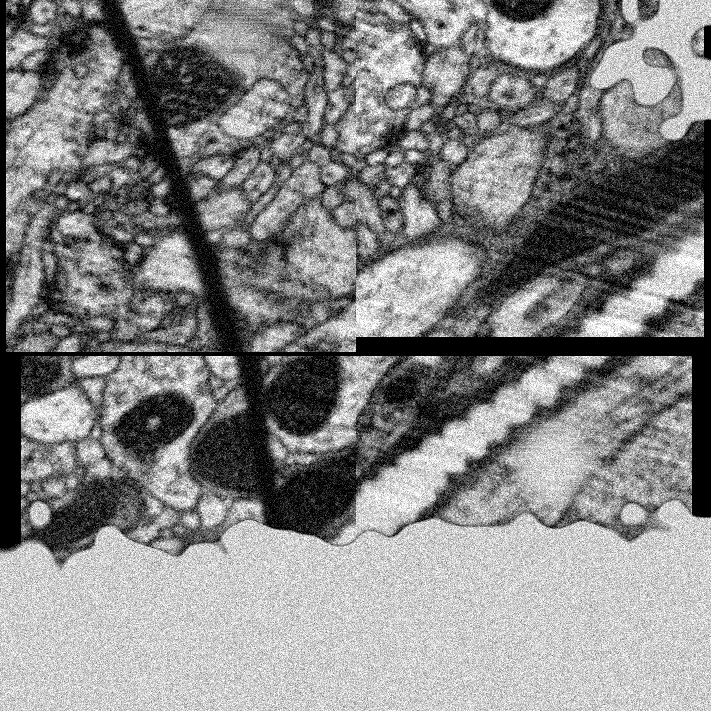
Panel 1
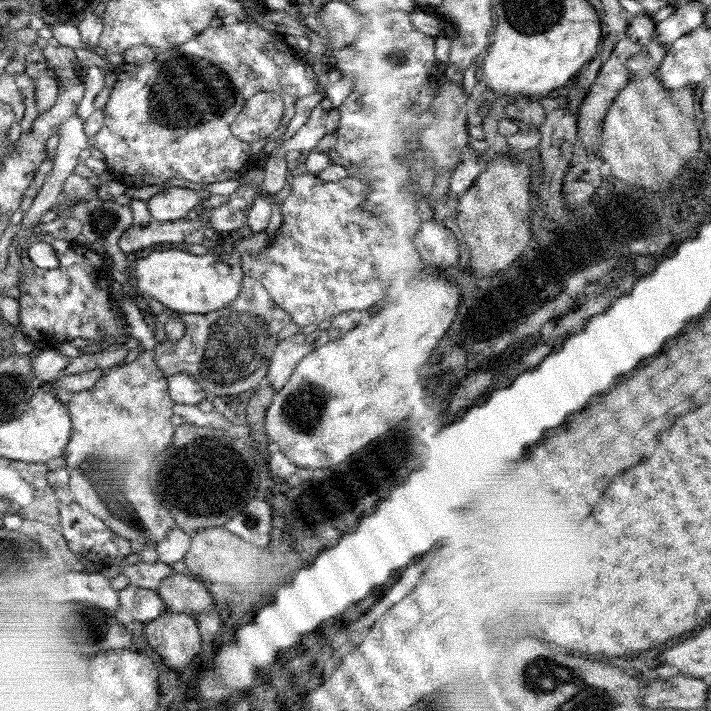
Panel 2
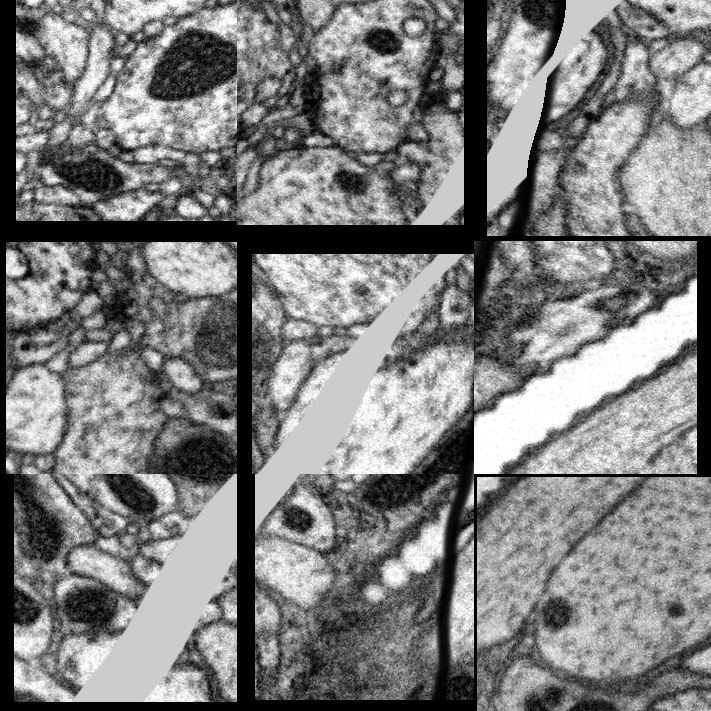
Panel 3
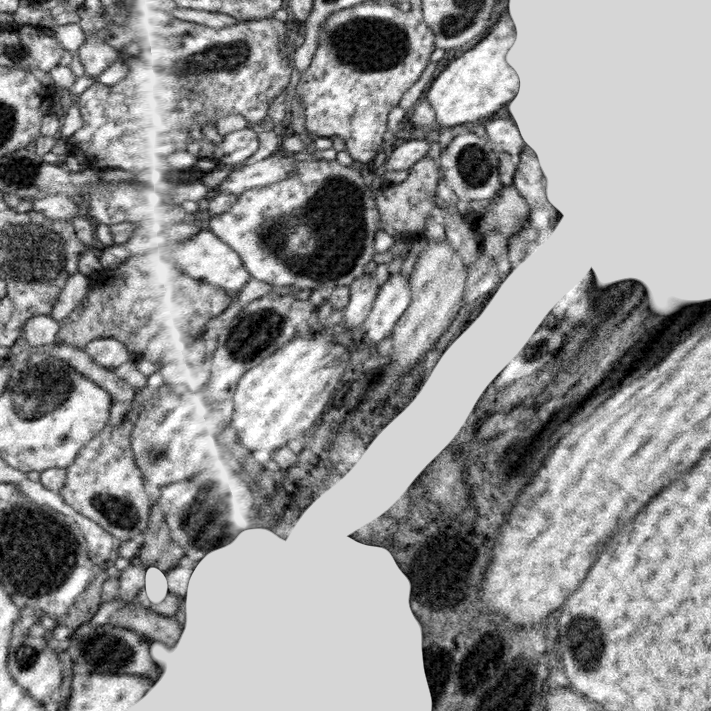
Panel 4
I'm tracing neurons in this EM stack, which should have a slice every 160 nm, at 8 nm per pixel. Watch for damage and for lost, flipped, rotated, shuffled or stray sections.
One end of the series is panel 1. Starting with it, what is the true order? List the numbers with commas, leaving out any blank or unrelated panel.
1, 2, 3, 4

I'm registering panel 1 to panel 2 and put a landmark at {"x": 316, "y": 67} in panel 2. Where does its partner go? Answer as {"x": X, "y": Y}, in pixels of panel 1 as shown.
{"x": 312, "y": 58}

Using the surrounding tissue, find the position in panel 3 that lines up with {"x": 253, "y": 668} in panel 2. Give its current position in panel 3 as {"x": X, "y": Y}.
{"x": 306, "y": 668}

